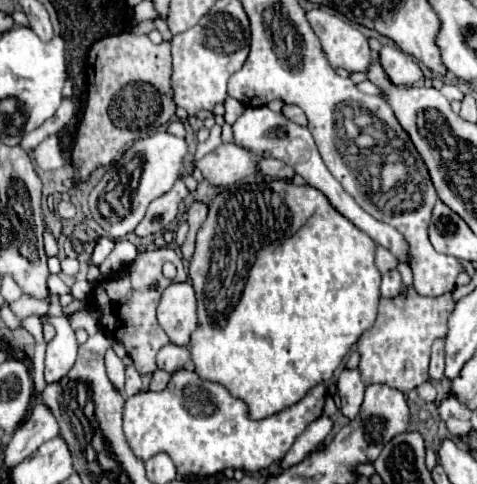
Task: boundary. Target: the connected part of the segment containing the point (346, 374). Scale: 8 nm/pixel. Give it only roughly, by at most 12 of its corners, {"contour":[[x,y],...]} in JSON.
{"contour":[[344,368],[338,378],[342,412],[354,418],[366,384],[358,368]]}

